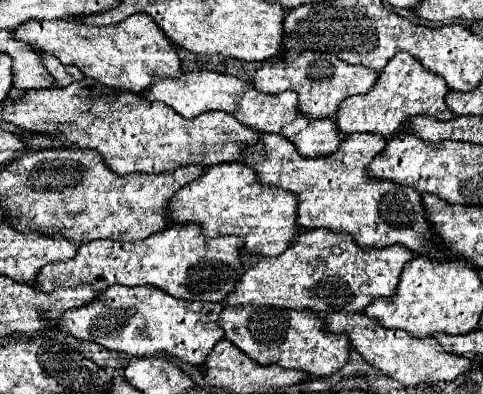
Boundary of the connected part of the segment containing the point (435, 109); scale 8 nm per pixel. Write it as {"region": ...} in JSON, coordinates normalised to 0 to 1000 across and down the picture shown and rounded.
{"region":[[[820,135],[803,165],[787,180],[778,216],[758,241],[733,241],[708,256],[700,277],[700,322],[708,338],[729,343],[741,332],[783,338],[799,353],[812,353],[845,327],[845,312],[861,292],[894,292],[911,307],[932,307],[940,292],[932,287],[919,246],[928,236],[923,206],[907,190],[878,175],[849,135]]]}

